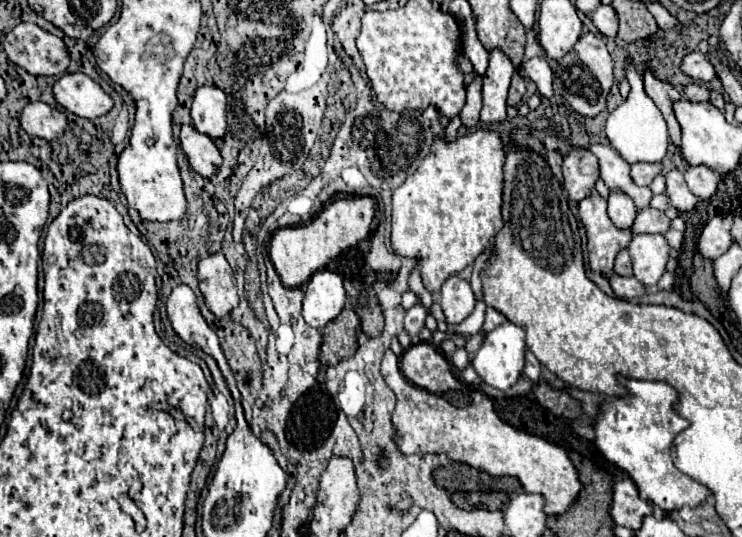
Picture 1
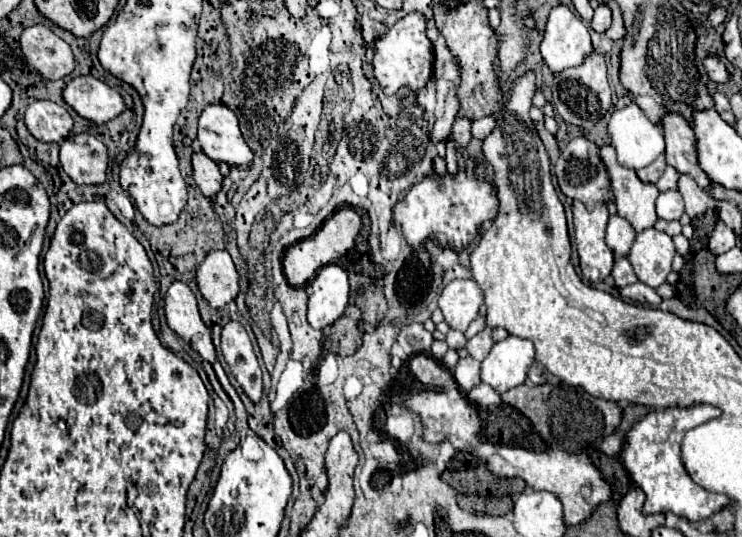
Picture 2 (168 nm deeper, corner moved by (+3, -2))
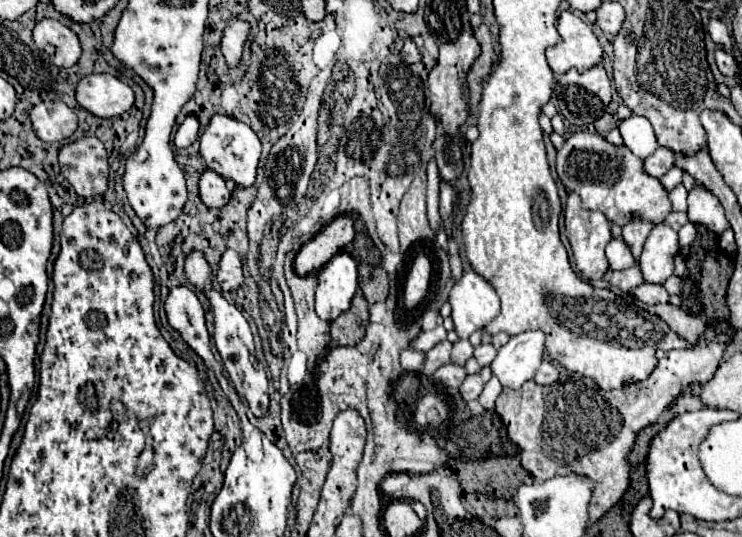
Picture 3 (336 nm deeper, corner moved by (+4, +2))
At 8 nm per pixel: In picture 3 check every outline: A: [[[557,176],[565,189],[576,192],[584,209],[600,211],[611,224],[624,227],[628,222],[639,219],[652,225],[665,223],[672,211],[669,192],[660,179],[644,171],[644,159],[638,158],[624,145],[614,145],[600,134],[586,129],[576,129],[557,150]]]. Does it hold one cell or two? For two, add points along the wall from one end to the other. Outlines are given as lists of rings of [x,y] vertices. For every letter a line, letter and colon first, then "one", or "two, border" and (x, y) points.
A: one

